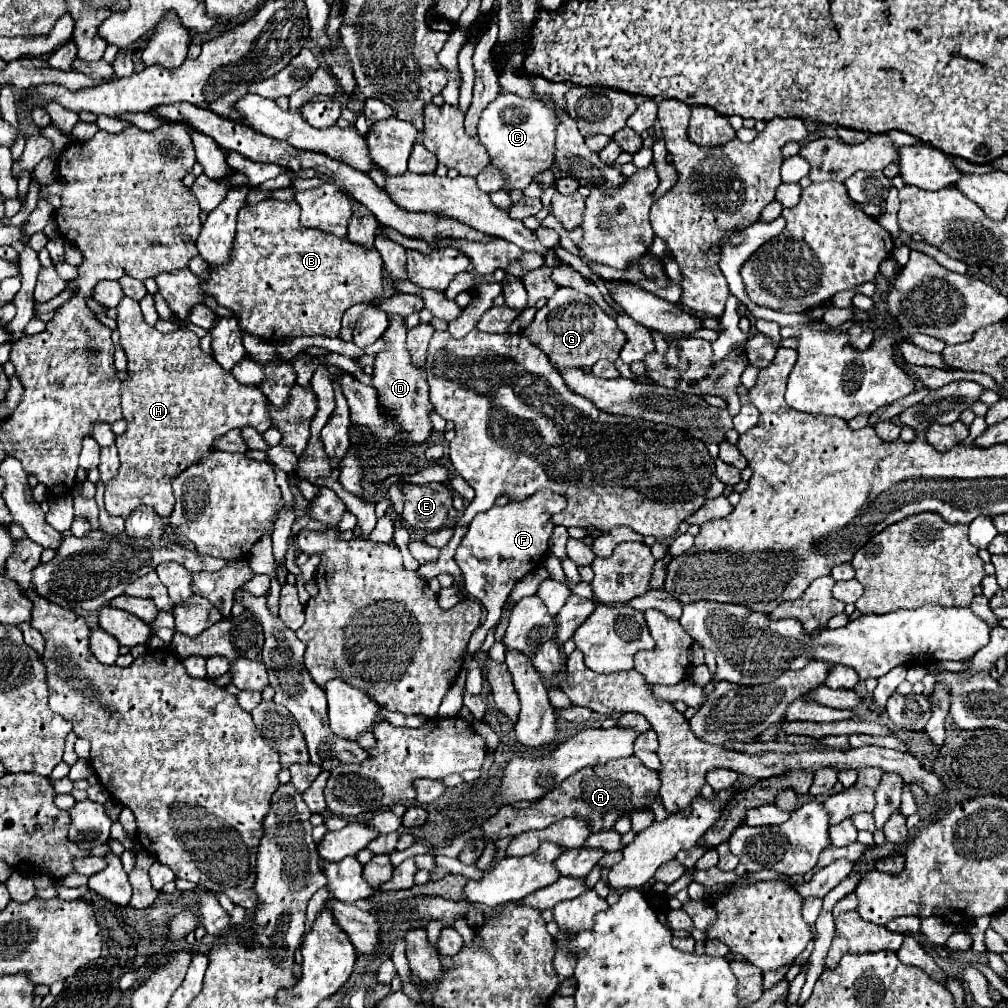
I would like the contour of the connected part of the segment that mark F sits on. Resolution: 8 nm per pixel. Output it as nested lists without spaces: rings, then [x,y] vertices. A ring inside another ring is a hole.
[[[535,492],[533,496],[529,496],[529,500],[523,502],[509,502],[505,506],[493,506],[491,510],[483,512],[481,516],[475,516],[473,522],[469,524],[461,544],[455,550],[455,562],[463,572],[463,586],[467,590],[469,596],[473,596],[477,602],[481,602],[481,606],[487,610],[487,620],[473,632],[467,648],[469,654],[475,654],[481,646],[481,642],[485,640],[485,634],[497,624],[497,620],[501,618],[501,608],[511,592],[511,588],[515,586],[517,580],[521,580],[527,572],[535,570],[537,566],[541,566],[541,558],[547,554],[547,540],[551,536],[553,524],[549,522],[551,514],[561,512],[565,508],[565,498],[557,496],[555,492]]]

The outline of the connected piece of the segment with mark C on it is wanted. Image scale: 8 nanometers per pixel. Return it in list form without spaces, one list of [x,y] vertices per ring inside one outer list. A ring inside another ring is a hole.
[[[499,94],[481,114],[479,120],[479,140],[491,156],[491,164],[505,170],[507,192],[513,188],[527,188],[537,172],[549,170],[553,166],[553,146],[555,146],[555,126],[557,116],[545,104],[533,98],[521,98],[513,94]]]

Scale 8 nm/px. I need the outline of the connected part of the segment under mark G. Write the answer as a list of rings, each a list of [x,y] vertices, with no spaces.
[[[559,288],[543,308],[537,310],[535,320],[523,330],[523,336],[539,346],[557,370],[565,368],[589,368],[597,360],[617,360],[623,344],[627,342],[625,332],[621,332],[611,316],[607,316],[593,298],[573,290]]]

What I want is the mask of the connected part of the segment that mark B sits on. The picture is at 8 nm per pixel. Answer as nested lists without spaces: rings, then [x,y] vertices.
[[[263,200],[259,204],[247,204],[245,208],[241,208],[237,216],[237,236],[233,244],[231,264],[211,270],[211,276],[206,280],[185,268],[161,274],[155,278],[155,282],[171,312],[181,320],[187,320],[187,312],[193,306],[203,303],[204,294],[211,294],[219,306],[225,306],[233,314],[237,314],[239,328],[251,336],[271,342],[313,334],[333,338],[339,336],[341,316],[349,306],[361,300],[373,302],[383,294],[383,260],[381,256],[377,256],[375,248],[367,250],[363,246],[351,244],[347,238],[341,240],[337,236],[325,236],[325,232],[303,228],[299,224],[299,208],[295,200]]]

